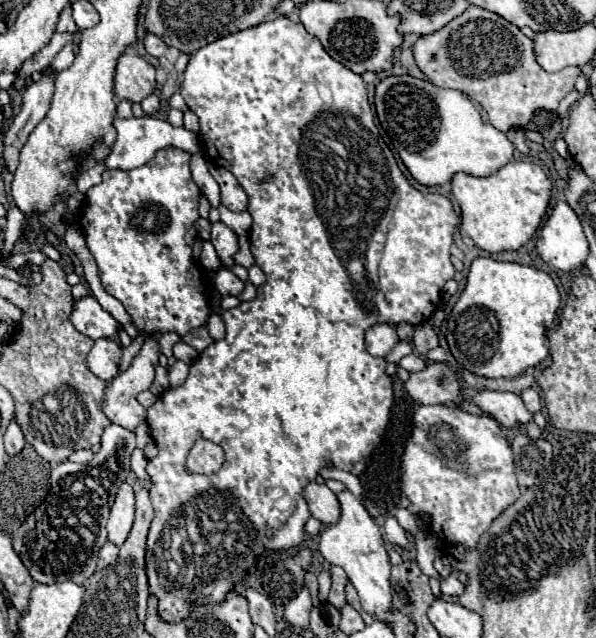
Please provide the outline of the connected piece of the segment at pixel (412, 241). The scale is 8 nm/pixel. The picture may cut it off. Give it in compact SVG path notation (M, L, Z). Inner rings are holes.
M278 16L270 22L262 22L260 26L252 26L248 30L240 30L236 34L228 34L224 38L218 38L216 42L210 42L208 46L196 50L190 56L190 62L184 72L184 82L180 86L180 94L186 100L188 108L194 110L200 118L200 138L204 144L204 154L208 162L214 166L230 170L244 192L248 194L248 212L252 214L252 230L250 230L250 250L256 260L256 264L266 274L266 284L258 288L258 294L250 302L240 302L238 308L232 308L222 314L226 324L226 338L214 342L208 346L198 360L190 366L190 374L186 382L178 388L168 388L162 398L158 398L146 412L146 422L152 428L152 438L158 446L158 456L148 460L146 472L150 476L150 500L154 506L154 520L148 532L148 546L146 546L146 574L148 574L148 590L150 596L158 600L158 614L164 618L164 622L182 622L196 604L220 604L224 598L244 582L244 576L254 570L258 556L264 550L290 550L300 546L300 542L306 538L304 524L310 518L308 504L304 500L304 488L306 484L314 482L318 472L322 468L328 468L330 464L334 468L350 472L352 466L364 458L370 456L370 452L380 444L380 438L386 430L390 408L394 402L392 394L392 380L386 374L388 362L382 358L374 358L366 352L364 346L364 334L368 328L376 324L398 324L408 322L412 326L418 326L426 322L438 308L442 288L448 280L454 278L454 266L452 266L452 254L450 246L454 244L452 234L458 224L458 214L454 212L452 202L442 194L424 194L416 190L406 176L400 172L394 154L386 146L386 142L380 136L380 130L374 122L374 114L368 102L368 90L360 74L350 72L340 62L332 60L328 52L322 48L322 44L306 32L306 28L298 22L288 20L286 16ZM198 438L212 440L224 448L226 460L222 468L216 474L190 474L186 468L186 456L188 450L194 446ZM186 514L186 528L188 528L188 542L184 544L184 556L186 562L180 566L180 574L176 580L168 578L168 570L160 568L158 560L158 542L162 538L164 526L172 520L172 516Z

